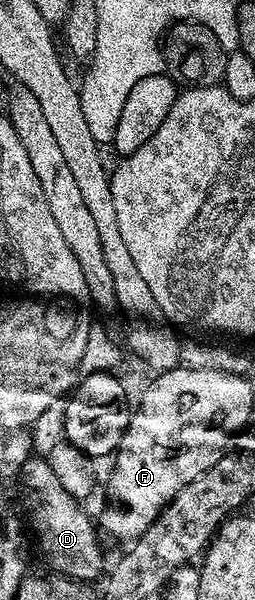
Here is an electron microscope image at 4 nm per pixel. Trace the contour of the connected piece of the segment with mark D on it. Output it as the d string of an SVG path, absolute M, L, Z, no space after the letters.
M46 457L27 459L25 465L21 465L17 483L23 486L23 503L27 506L27 519L31 522L32 529L35 530L35 539L39 542L39 547L43 550L48 565L51 566L48 568L52 572L66 575L68 579L95 581L97 578L96 580L98 580L104 574L105 566L103 567L103 547L99 544L100 532L97 530L96 520L94 523L87 516L87 511L83 508L86 506L80 500L69 497L69 493L65 493L65 488L61 486L61 480L53 473Z

